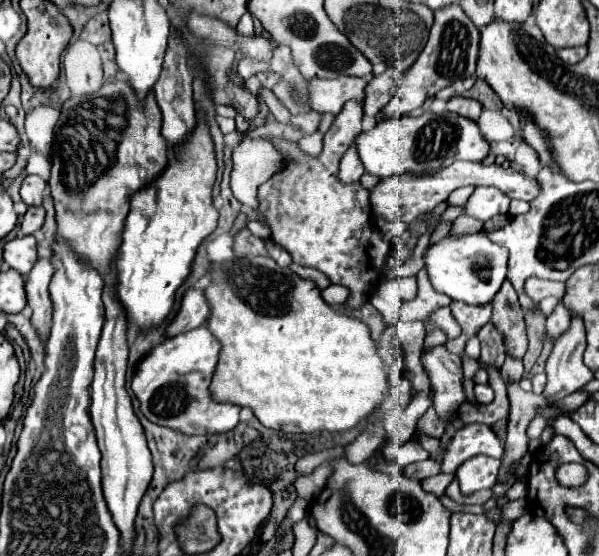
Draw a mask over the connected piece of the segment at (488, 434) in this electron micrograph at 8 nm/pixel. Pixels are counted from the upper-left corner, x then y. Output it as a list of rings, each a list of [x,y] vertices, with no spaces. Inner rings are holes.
[[[480,423],[464,425],[450,439],[444,451],[440,469],[442,473],[454,475],[456,469],[470,457],[488,455],[488,457],[500,459],[502,453],[504,453],[504,445],[500,443],[500,439],[494,435],[494,431],[488,425],[480,425]]]

